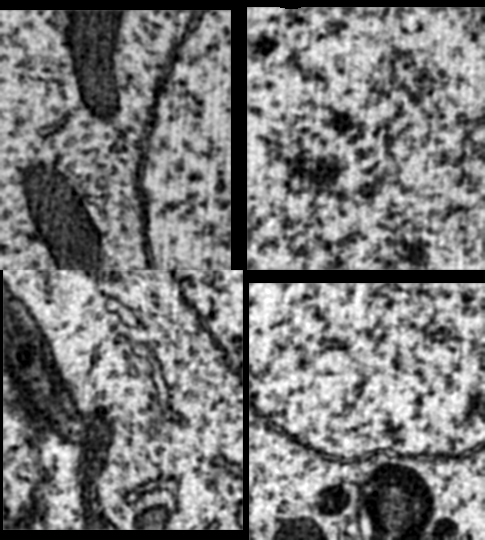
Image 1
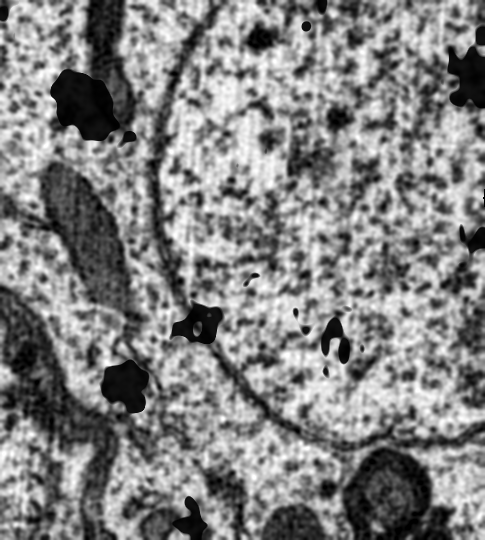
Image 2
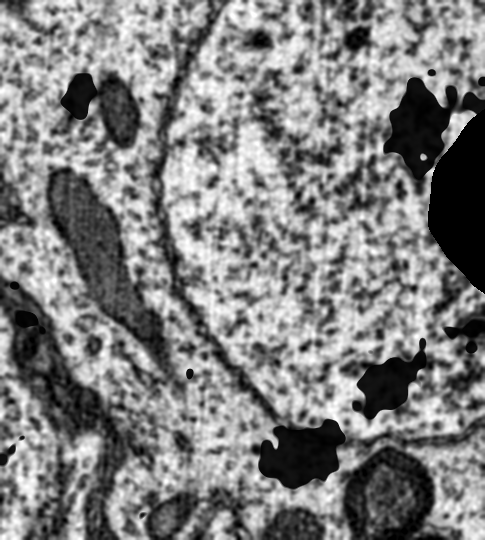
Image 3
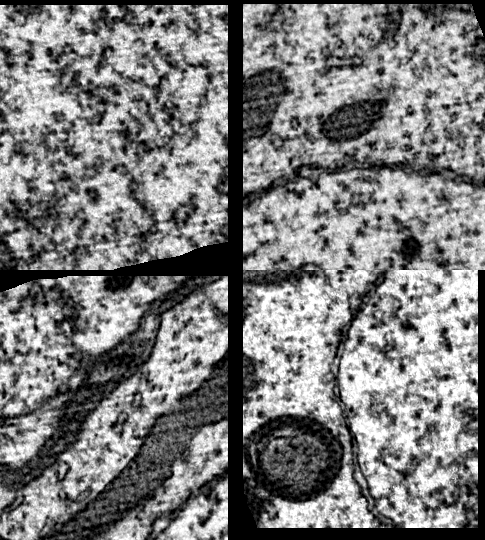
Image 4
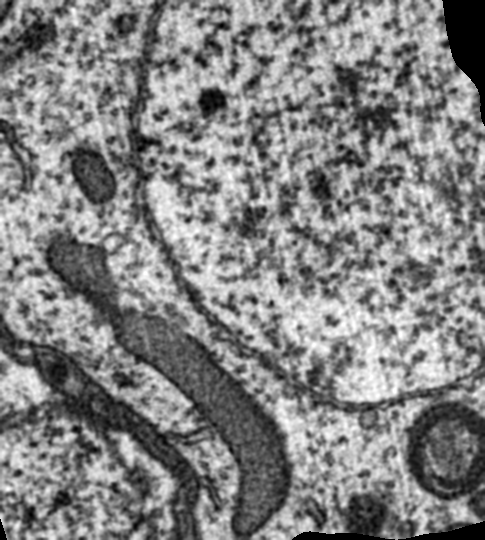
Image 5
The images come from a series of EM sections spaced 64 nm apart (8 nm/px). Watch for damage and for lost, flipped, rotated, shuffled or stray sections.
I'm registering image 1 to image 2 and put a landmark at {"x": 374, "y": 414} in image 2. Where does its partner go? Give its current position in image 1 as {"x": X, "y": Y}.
{"x": 380, "y": 426}

